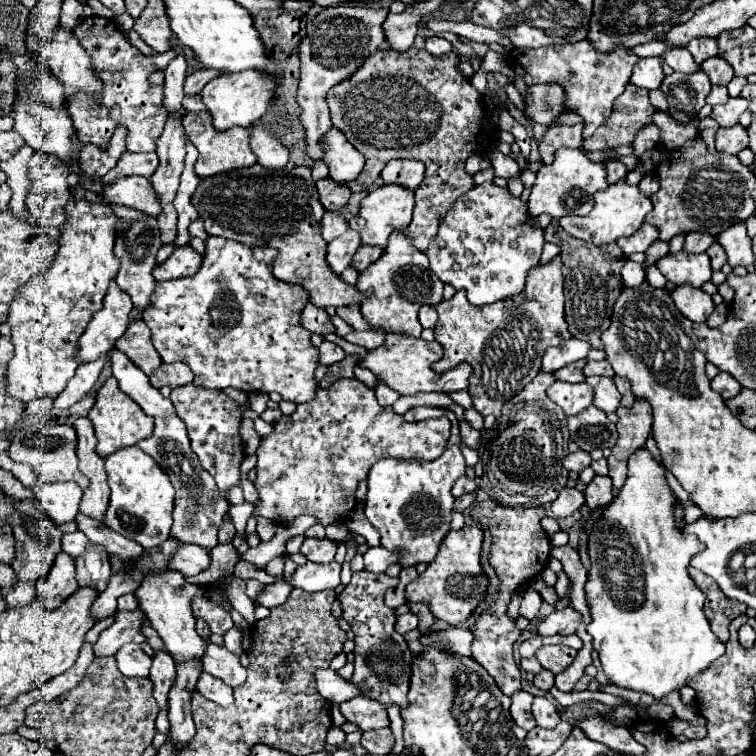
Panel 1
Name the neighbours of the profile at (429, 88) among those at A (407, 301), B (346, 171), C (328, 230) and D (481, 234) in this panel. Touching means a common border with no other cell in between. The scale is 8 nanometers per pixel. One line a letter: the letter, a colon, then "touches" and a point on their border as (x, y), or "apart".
A: touches (413, 241)
B: touches (355, 148)
C: touches (360, 192)
D: touches (446, 214)

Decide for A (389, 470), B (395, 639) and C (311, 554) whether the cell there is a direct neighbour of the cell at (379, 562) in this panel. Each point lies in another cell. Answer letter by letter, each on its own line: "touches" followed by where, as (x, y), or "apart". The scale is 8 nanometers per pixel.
A: touches (394, 551)
B: touches (373, 572)
C: apart

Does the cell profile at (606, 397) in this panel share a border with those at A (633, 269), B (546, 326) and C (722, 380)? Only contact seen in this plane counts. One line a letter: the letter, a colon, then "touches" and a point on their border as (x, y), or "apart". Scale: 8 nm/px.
A: apart
B: apart
C: apart

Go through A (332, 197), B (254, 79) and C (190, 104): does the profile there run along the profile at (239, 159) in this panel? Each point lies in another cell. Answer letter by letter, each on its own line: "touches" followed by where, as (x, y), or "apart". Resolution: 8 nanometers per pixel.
A: apart
B: touches (227, 129)
C: touches (194, 112)

